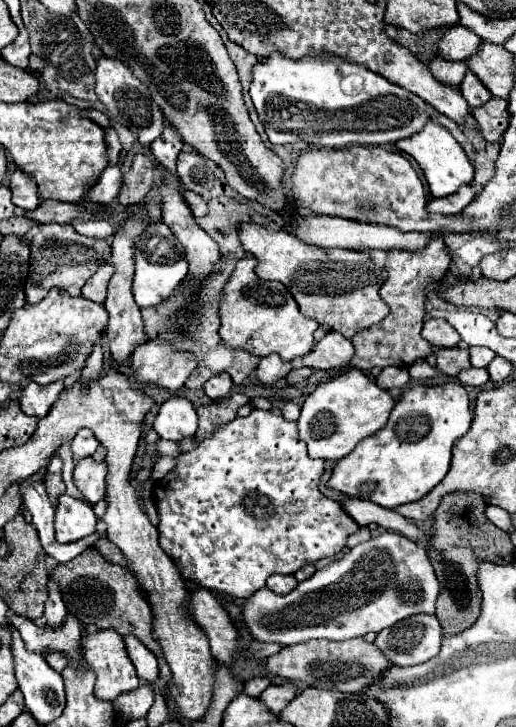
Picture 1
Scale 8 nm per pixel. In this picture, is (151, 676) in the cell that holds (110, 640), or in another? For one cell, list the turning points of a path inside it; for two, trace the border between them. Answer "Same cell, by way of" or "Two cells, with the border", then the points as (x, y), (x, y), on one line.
Two cells, with the border (122, 635), (127, 654), (136, 668), (137, 676), (143, 682)

